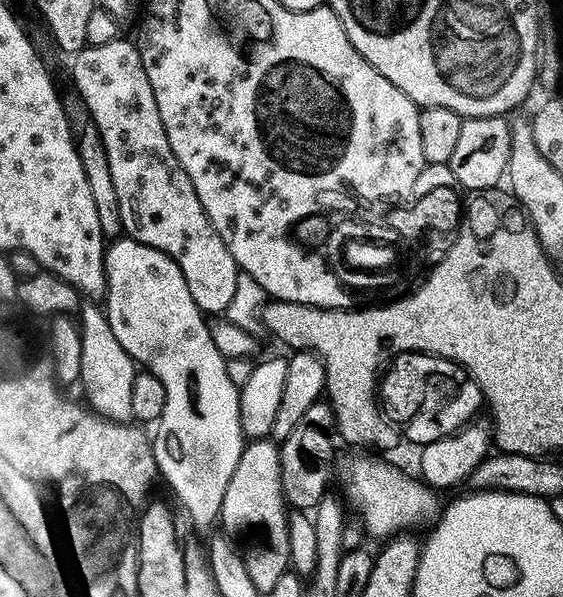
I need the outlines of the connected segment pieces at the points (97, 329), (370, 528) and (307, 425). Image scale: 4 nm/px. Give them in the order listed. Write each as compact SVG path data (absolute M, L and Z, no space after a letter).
M103 311L83 312L79 313L81 316L80 320L78 319L82 342L82 366L78 384L79 387L84 387L83 399L87 407L105 420L131 421L130 389L134 386L138 365L132 355L124 349L122 342L114 338L114 330L110 330L110 322Z
M360 455L364 456L352 456L345 462L344 469L341 472L339 469L338 480L340 476L340 484L344 487L343 499L349 505L352 503L356 507L355 515L369 537L391 538L397 534L404 534L412 530L415 524L424 524L437 515L437 493L427 484L419 479L411 480L406 473L399 472L394 465L379 460L379 458L384 459L379 455Z
M317 402L310 406L310 410L306 410L306 414L302 414L302 418L298 418L298 422L294 422L294 430L290 430L290 434L284 440L279 441L279 453L281 464L281 484L284 491L284 499L287 503L287 507L292 510L315 510L320 504L320 500L329 491L328 479L333 479L334 468L332 472L332 436L334 440L334 421L332 418L332 406L327 402Z

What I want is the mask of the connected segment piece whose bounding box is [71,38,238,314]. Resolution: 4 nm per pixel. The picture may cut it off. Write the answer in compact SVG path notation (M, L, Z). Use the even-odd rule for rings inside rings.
M117 38L101 44L88 44L81 52L75 53L71 60L72 84L76 87L85 110L88 111L85 112L87 119L92 121L102 138L102 146L110 162L110 178L114 182L114 194L118 194L123 235L154 250L162 250L162 254L172 259L178 270L182 270L182 278L186 278L190 298L194 298L201 312L227 313L230 298L234 298L234 286L238 275L236 260L214 230L202 202L198 202L194 182L190 182L178 158L174 158L174 150L170 150L170 138L166 138L162 114L158 114L158 102L154 102L150 78L146 78L146 70L142 70L139 47L133 41L131 44L128 40Z

